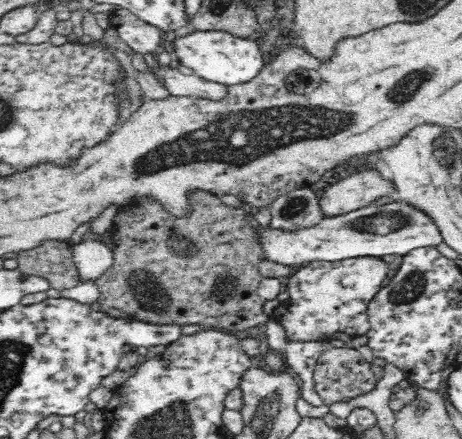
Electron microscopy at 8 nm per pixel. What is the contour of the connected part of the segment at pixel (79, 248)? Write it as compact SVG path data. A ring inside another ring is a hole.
M102 239L72 244L74 262L82 281L97 279L113 265L113 251Z

